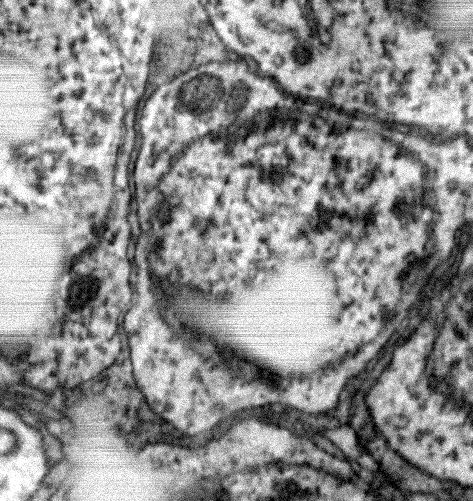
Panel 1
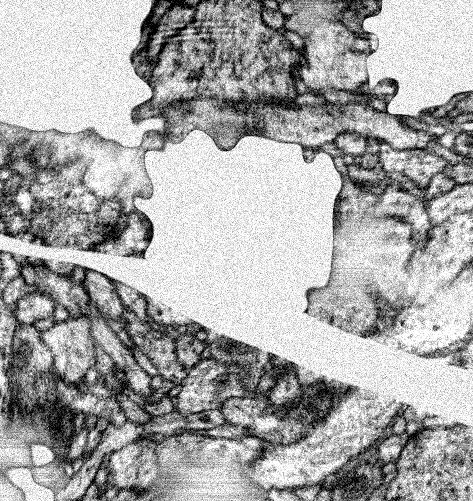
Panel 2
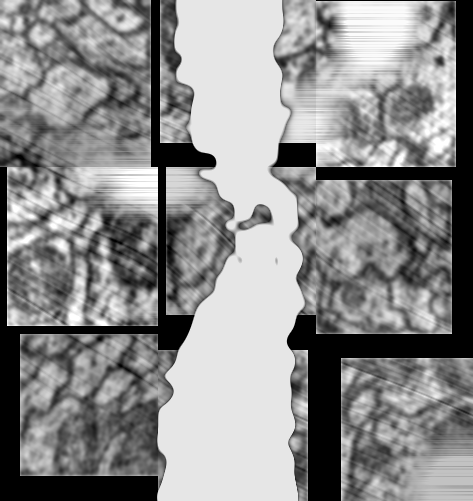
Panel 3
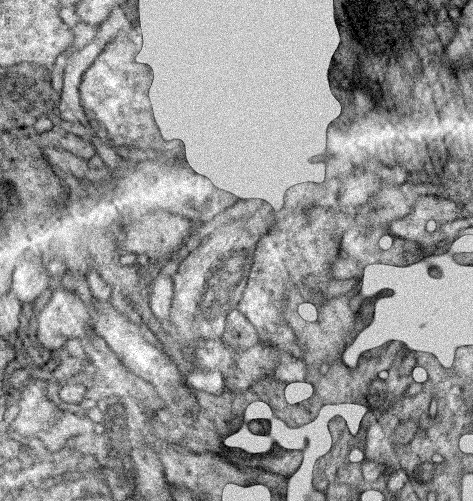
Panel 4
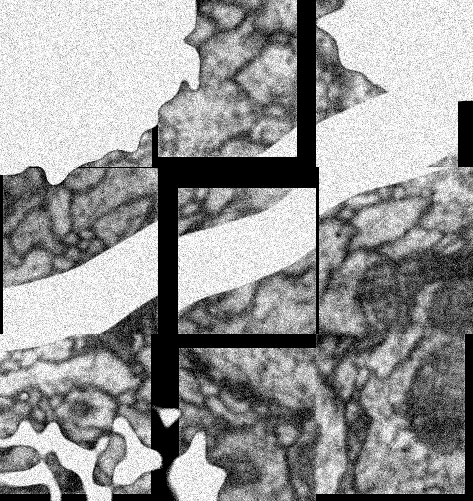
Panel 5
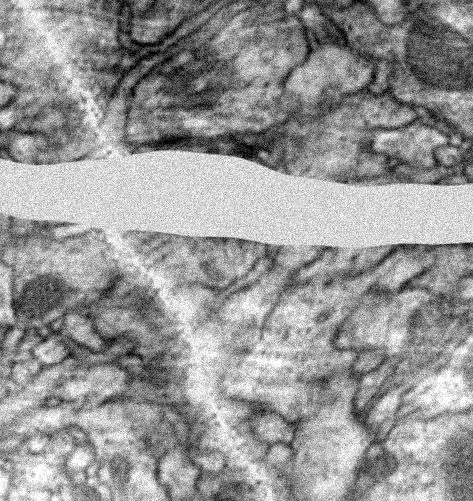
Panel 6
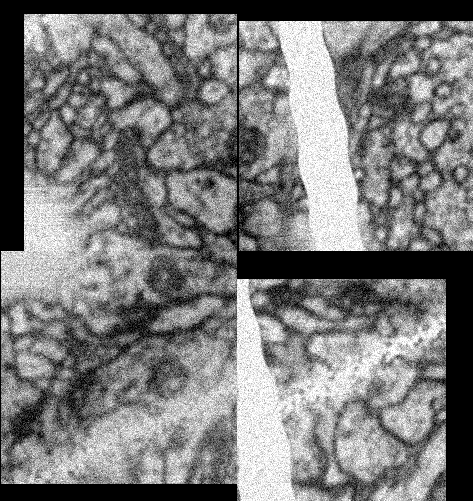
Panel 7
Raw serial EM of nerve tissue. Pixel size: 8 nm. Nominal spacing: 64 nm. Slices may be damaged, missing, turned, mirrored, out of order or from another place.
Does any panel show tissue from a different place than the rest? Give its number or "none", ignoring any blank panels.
1

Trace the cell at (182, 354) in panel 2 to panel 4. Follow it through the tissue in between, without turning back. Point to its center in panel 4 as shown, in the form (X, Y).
(161, 295)

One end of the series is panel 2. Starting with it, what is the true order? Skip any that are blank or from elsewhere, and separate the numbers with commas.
2, 7, 4, 6, 3, 5

